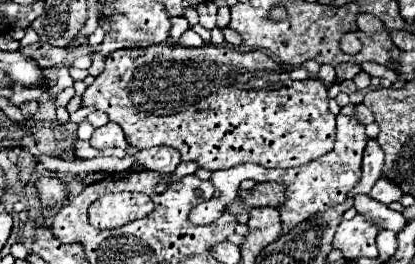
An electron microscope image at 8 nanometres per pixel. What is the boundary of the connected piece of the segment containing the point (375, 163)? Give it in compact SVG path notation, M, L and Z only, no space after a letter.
M367 139L367 147L365 147L365 153L363 153L363 177L361 177L359 185L349 191L349 197L371 191L375 181L381 177L383 157L385 157L385 153L381 151L377 139Z

